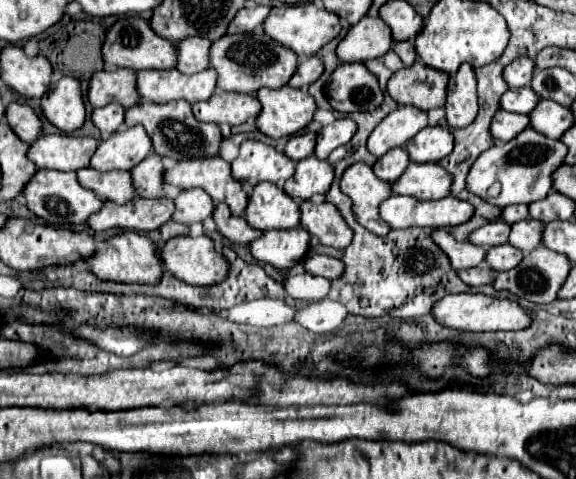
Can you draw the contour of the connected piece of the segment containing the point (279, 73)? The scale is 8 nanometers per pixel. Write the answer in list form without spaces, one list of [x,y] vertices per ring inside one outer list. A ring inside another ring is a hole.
[[[262,29],[242,35],[224,35],[212,43],[212,67],[218,71],[218,89],[232,93],[256,95],[258,89],[270,87],[280,89],[288,85],[290,77],[298,69],[298,55],[268,37]]]

